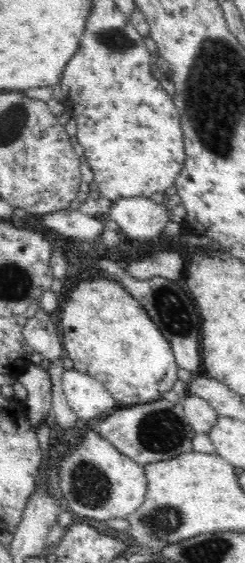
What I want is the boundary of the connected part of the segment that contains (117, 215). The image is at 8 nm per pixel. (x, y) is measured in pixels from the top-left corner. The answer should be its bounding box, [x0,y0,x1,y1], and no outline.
[105,197,185,239]

